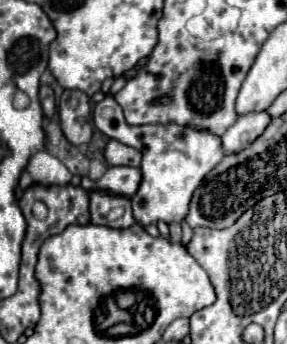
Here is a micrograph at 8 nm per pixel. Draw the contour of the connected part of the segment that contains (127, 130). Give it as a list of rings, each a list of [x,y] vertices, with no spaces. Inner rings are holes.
[[[106,95],[104,101],[94,105],[94,123],[108,137],[132,145],[142,151],[142,183],[136,195],[130,199],[134,209],[134,219],[140,225],[166,221],[166,223],[184,223],[188,215],[188,205],[192,193],[202,183],[202,179],[224,159],[222,139],[208,129],[192,129],[176,123],[166,125],[128,125],[122,113],[122,107],[114,101],[112,95]]]

